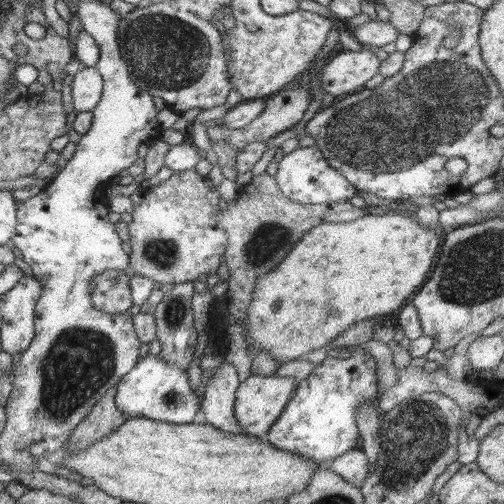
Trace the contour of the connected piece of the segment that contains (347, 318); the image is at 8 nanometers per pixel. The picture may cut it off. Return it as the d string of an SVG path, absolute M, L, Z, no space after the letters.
M411 211L367 214L350 222L322 223L311 228L277 267L256 279L254 296L248 306L248 334L252 345L274 357L274 361L294 361L329 346L352 324L387 315L406 307L426 282L440 248L439 232L419 225Z

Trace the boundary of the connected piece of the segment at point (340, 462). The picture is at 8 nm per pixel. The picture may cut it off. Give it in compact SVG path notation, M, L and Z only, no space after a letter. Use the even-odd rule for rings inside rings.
M353 449L342 456L337 456L328 463L328 468L341 476L346 482L361 488L368 476L371 464L368 457L360 449Z

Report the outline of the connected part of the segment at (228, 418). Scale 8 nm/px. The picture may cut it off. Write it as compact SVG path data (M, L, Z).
M226 359L218 367L218 372L210 378L203 390L199 410L205 414L205 422L222 432L250 436L242 431L234 414L235 392L240 385L236 368Z

